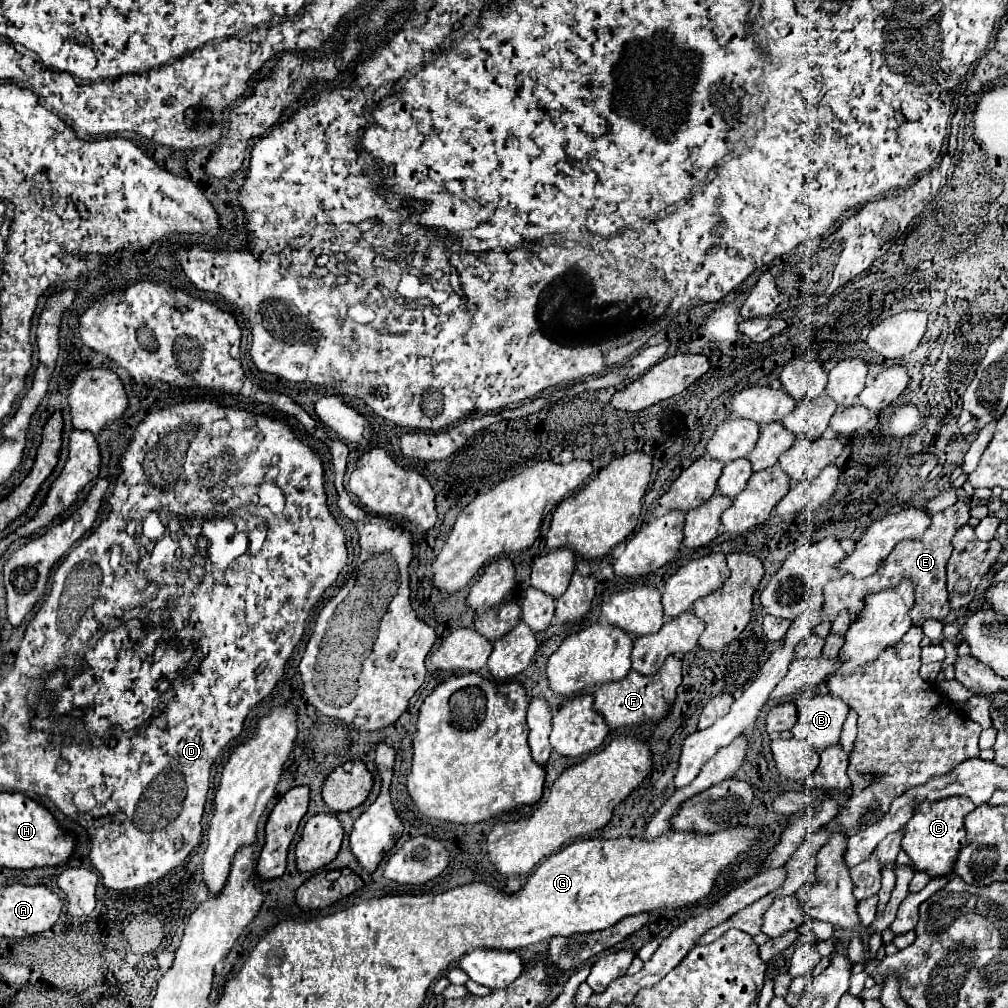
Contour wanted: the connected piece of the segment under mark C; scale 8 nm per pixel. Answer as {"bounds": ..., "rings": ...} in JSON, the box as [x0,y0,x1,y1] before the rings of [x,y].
{"bounds":[902,797,976,879],"rings":[[[948,797],[942,801],[924,801],[918,805],[916,815],[904,825],[904,839],[902,849],[912,859],[912,865],[916,871],[924,871],[930,875],[930,879],[952,875],[956,857],[962,847],[968,845],[966,829],[964,829],[964,817],[974,809],[976,805],[970,803],[966,797]]]}

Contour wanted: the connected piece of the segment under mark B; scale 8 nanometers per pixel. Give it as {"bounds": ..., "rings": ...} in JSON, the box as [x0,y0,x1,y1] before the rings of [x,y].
{"bounds":[792,691,848,751],"rings":[[[804,691],[796,697],[798,721],[792,727],[792,733],[806,741],[816,751],[822,751],[840,741],[842,723],[848,715],[848,705],[832,697],[830,693]]]}

